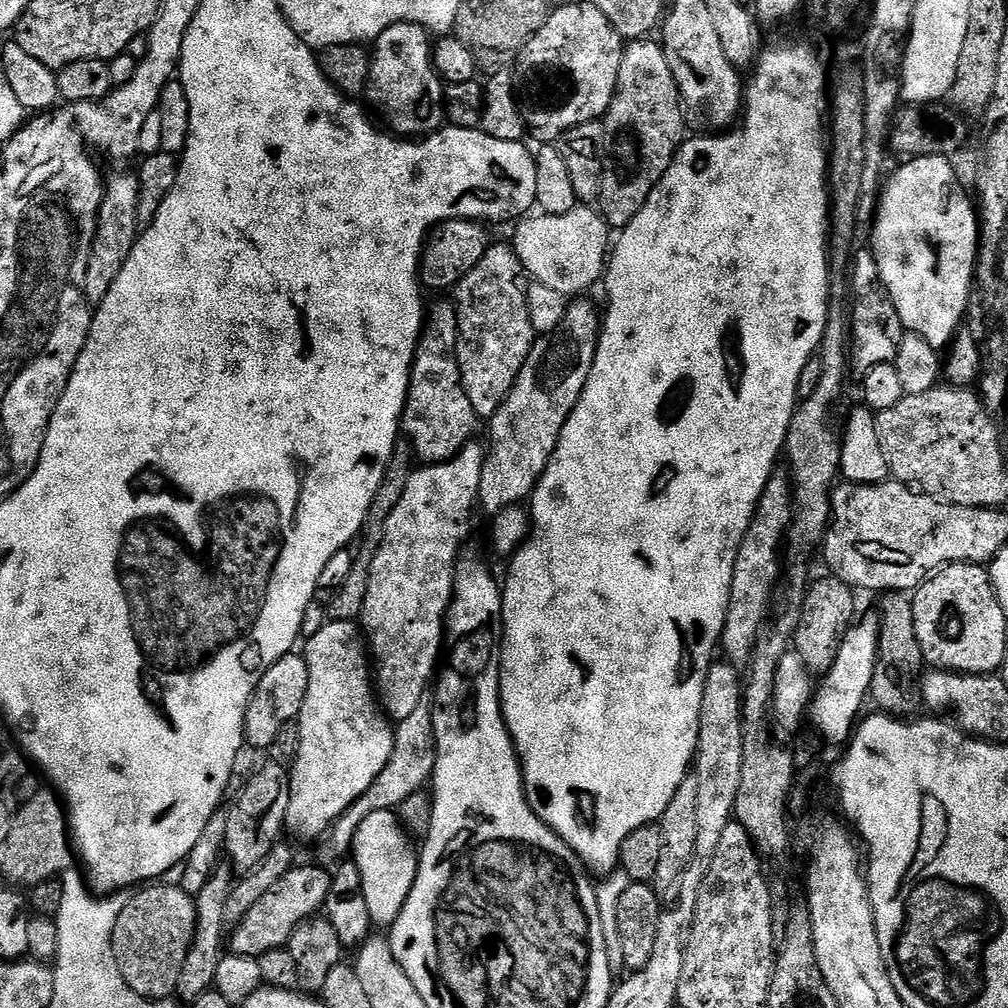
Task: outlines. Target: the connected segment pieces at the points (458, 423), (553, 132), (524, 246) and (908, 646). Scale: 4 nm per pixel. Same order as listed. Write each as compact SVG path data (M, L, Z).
M440 298L436 305L427 309L424 317L424 328L420 332L420 341L416 347L416 360L412 364L412 377L408 387L408 397L404 403L404 419L402 432L412 444L415 459L421 465L441 464L459 454L467 444L477 439L476 431L482 427L479 416L474 414L474 406L470 406L470 398L466 398L466 390L460 385L460 367L456 351L458 350L458 318L456 305L451 299Z
M591 2L553 7L542 30L538 30L538 34L526 42L514 65L520 112L524 115L524 127L530 136L541 140L541 145L548 146L574 130L574 126L603 118L612 105L612 99L616 97L618 70L622 70L625 47L625 37L620 36L614 26L610 26L610 18L606 18L606 14L602 14L602 10L598 10L598 6Z
M577 206L570 210L570 214L532 214L521 219L515 225L516 233L510 237L512 248L518 254L525 273L535 283L546 286L550 290L558 290L565 298L580 298L585 295L587 288L592 288L601 283L606 271L606 265L610 255L610 229L603 215L595 207Z
M902 592L883 593L879 600L880 637L870 700L880 707L877 709L881 713L897 718L912 718L919 713L916 711L921 711L922 708L920 675L926 668L922 646L918 646L918 630L914 630L912 601Z

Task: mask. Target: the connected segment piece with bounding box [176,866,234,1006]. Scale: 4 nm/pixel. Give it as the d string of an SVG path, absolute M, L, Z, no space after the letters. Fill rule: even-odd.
M220 866L212 873L206 886L202 886L202 890L195 893L196 933L190 946L190 954L186 954L186 962L182 965L182 975L178 978L176 987L176 996L184 999L188 1006L195 1005L196 1000L204 992L213 991L218 974L218 962L226 954L226 898L230 898L233 883L233 869Z

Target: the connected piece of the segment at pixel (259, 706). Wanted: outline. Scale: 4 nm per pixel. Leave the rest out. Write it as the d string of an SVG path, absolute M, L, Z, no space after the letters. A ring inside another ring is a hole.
M300 654L278 658L278 662L262 674L262 682L258 682L246 710L244 738L249 749L271 749L275 745L282 726L293 723L299 717L302 702L306 702L306 686L310 686L310 670Z

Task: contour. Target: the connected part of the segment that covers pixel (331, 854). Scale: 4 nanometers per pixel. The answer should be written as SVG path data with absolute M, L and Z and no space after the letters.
M431 699L418 702L418 706L410 713L410 718L399 721L395 725L393 749L390 750L390 760L386 762L381 774L371 783L369 790L362 794L348 807L328 830L327 834L315 845L315 863L321 867L335 867L351 851L353 838L357 828L370 814L389 812L397 809L402 802L416 792L421 791L432 777L436 765L436 731L432 717Z

